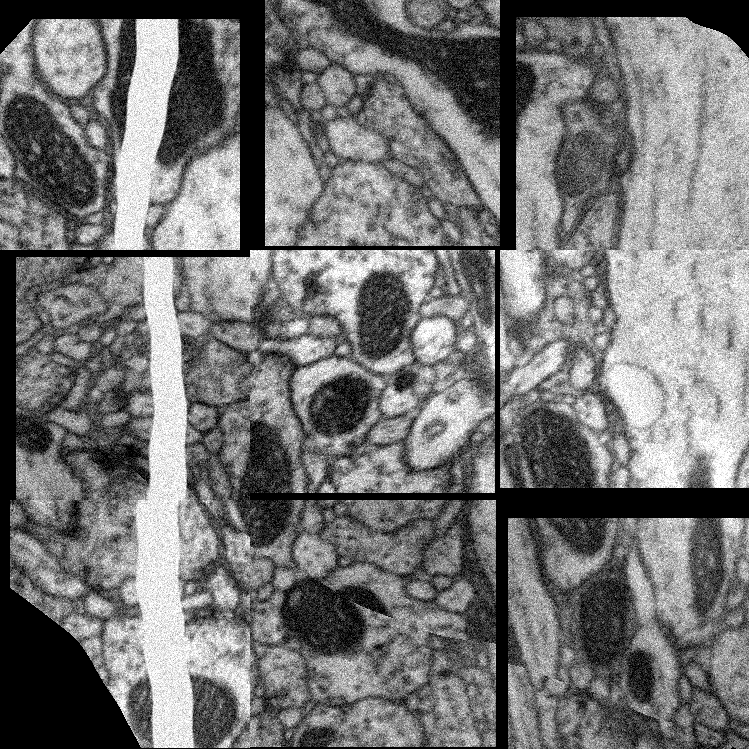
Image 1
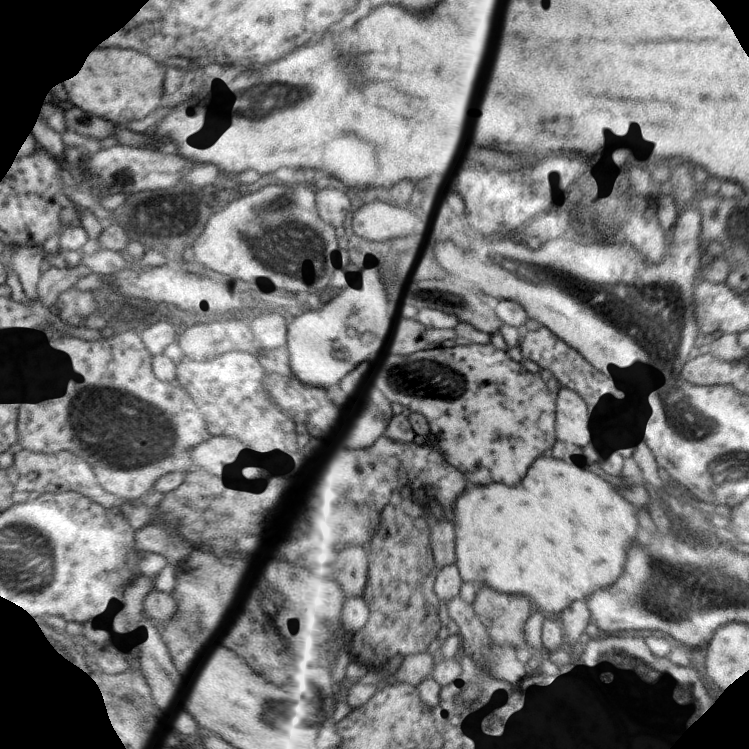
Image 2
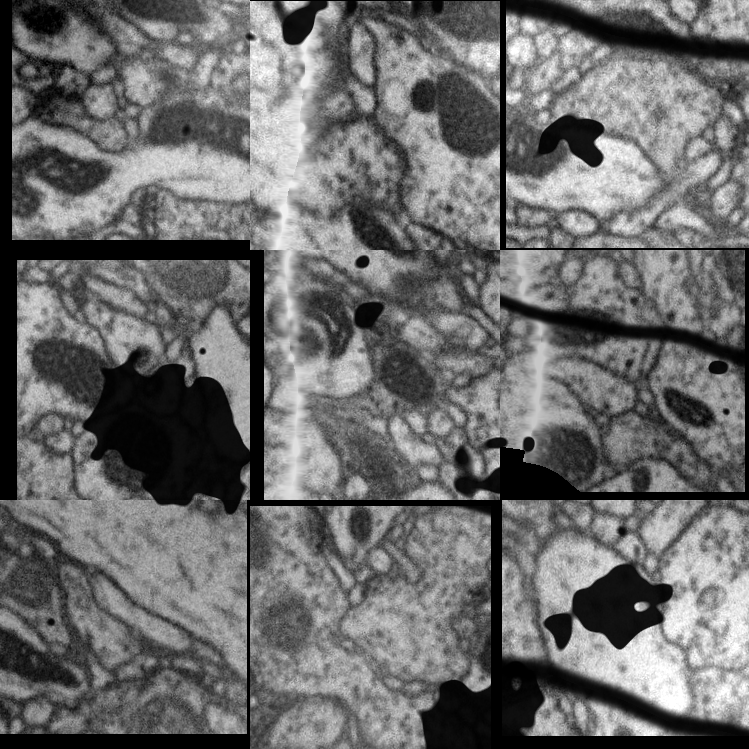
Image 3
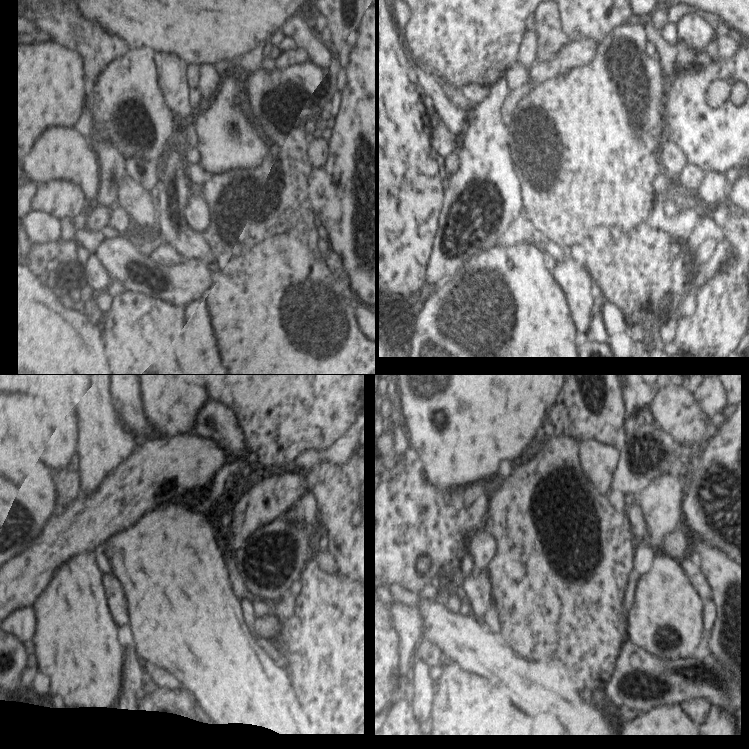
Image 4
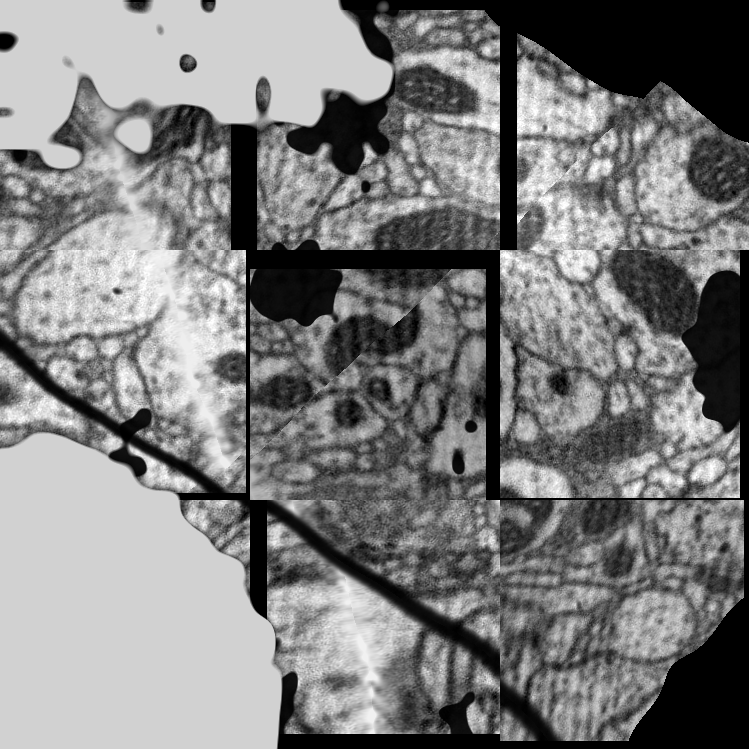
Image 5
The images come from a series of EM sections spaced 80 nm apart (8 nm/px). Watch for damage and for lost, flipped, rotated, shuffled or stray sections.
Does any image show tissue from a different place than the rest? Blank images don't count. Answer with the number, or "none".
4

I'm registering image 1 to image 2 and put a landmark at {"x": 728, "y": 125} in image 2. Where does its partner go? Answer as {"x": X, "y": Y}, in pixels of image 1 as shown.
{"x": 661, "y": 65}

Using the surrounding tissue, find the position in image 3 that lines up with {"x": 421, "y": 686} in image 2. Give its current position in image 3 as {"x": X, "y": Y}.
{"x": 397, "y": 584}

